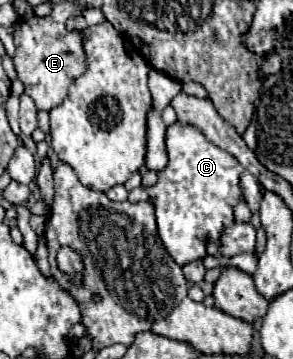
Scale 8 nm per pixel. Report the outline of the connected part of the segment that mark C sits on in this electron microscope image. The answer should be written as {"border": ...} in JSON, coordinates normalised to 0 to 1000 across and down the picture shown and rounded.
{"border":[[[580,348],[567,365],[567,415],[573,460],[539,482],[539,504],[512,521],[478,515],[451,526],[437,560],[526,560],[546,666],[587,721],[608,738],[635,738],[710,710],[703,671],[724,671],[737,688],[758,682],[758,632],[799,621],[799,577],[833,554],[819,526],[833,465],[655,348]]]}

